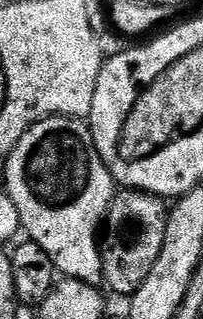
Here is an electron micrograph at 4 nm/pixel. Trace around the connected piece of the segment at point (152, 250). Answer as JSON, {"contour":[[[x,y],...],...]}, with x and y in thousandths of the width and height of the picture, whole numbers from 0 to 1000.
{"contour":[[[596,596],[562,611],[507,693],[507,749],[493,755],[507,821],[498,862],[522,906],[537,900],[547,912],[616,928],[611,934],[650,934],[685,897],[704,897],[724,859],[744,859],[744,834],[764,834],[764,809],[783,809],[783,784],[803,784],[803,734],[823,734],[828,680],[833,652],[788,614],[670,596]]]}

